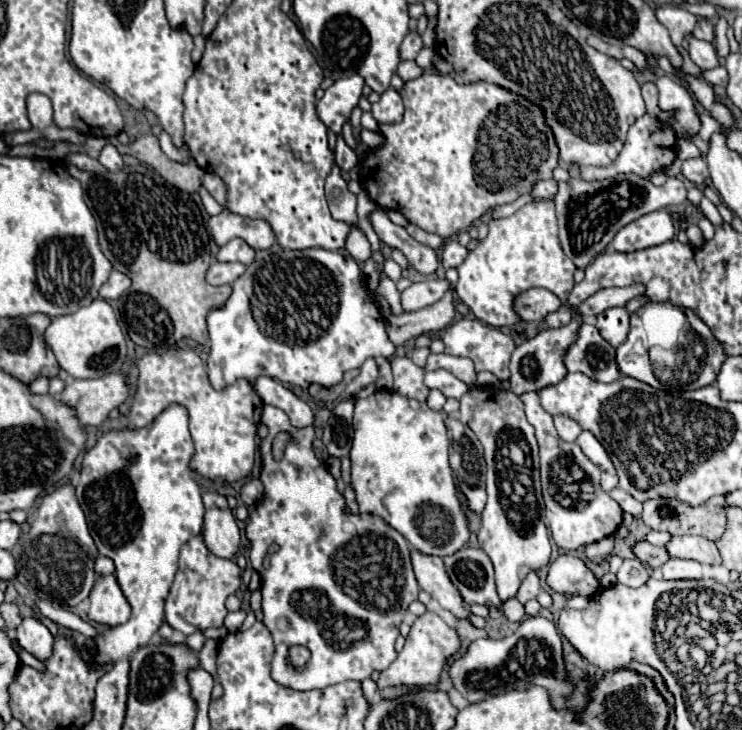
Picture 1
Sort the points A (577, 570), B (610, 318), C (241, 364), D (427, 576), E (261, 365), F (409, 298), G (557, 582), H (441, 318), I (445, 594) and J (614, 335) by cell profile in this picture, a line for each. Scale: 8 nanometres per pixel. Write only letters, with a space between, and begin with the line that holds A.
A G
B J
C E
D I
F
H

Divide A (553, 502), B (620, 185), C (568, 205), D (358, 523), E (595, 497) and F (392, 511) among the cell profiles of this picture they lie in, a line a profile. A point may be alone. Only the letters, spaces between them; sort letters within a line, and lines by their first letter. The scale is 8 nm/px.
A E
B C
D
F

